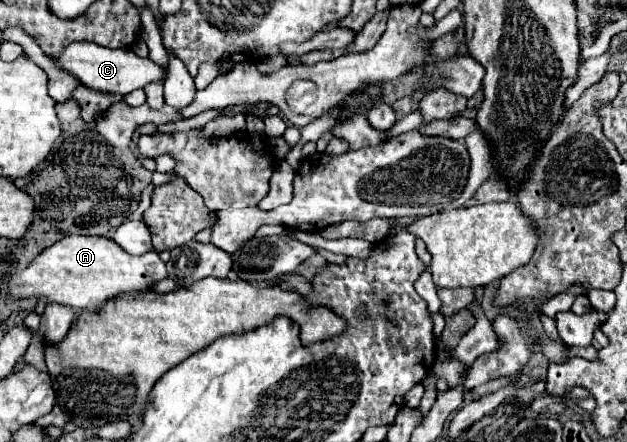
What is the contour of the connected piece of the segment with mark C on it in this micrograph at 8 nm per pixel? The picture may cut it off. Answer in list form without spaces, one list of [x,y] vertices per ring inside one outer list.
[[[71,43],[61,51],[59,57],[55,57],[55,63],[65,73],[73,75],[81,85],[103,93],[127,95],[133,89],[163,79],[163,69],[157,67],[151,59],[137,57],[133,51],[127,49],[107,49],[97,43]]]

